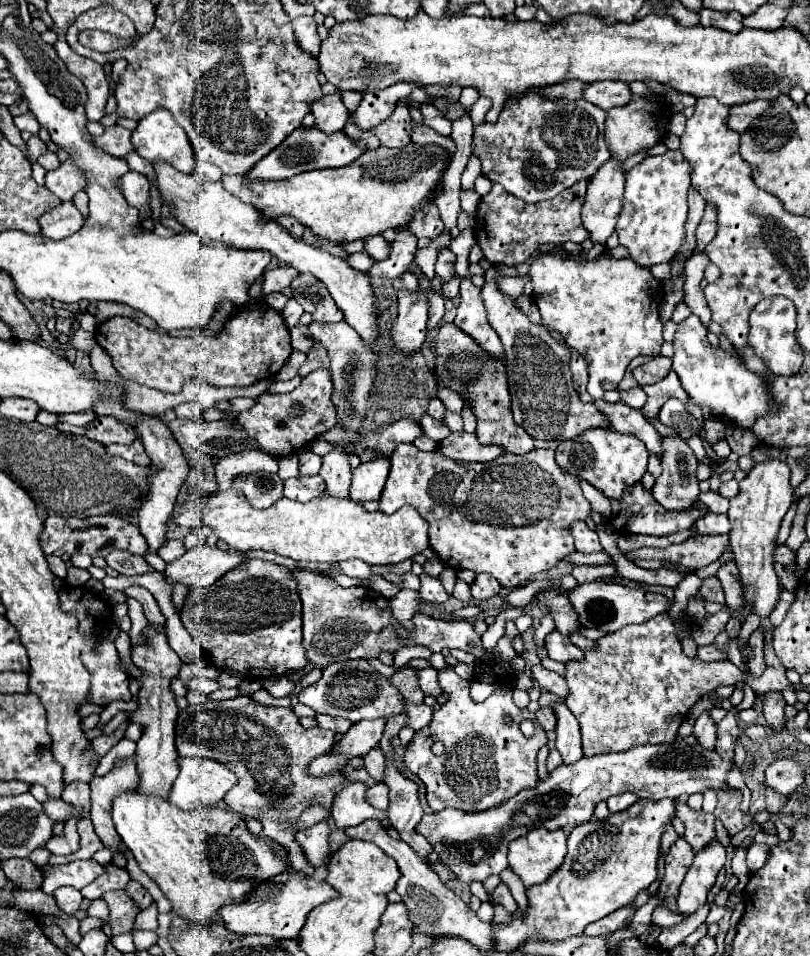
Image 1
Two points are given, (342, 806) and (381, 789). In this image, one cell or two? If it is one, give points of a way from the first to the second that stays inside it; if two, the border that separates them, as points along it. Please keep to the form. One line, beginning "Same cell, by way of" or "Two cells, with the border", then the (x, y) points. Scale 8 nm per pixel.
Two cells, with the border (367, 787), (367, 792), (365, 795), (366, 802), (368, 802), (370, 806), (377, 808), (377, 811), (387, 811)

